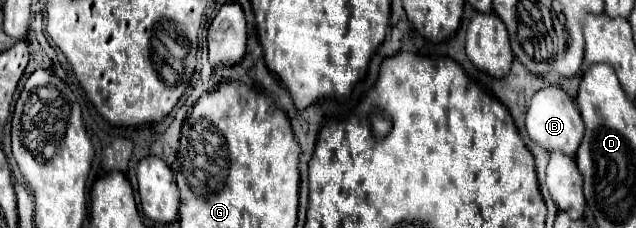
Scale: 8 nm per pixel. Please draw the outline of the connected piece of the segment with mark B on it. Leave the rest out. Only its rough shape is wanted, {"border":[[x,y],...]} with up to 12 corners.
{"border":[[560,85],[534,93],[528,135],[570,157],[584,123]]}

